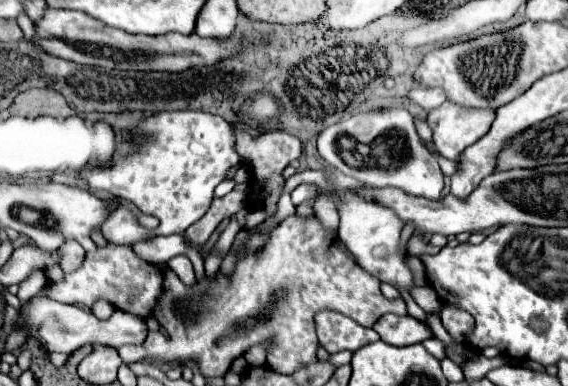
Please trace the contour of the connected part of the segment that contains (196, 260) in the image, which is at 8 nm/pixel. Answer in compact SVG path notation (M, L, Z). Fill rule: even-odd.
M158 236L148 242L136 242L134 252L148 260L148 262L168 262L174 256L188 256L194 264L194 272L197 280L205 276L204 260L200 258L198 250L184 240L184 236Z

